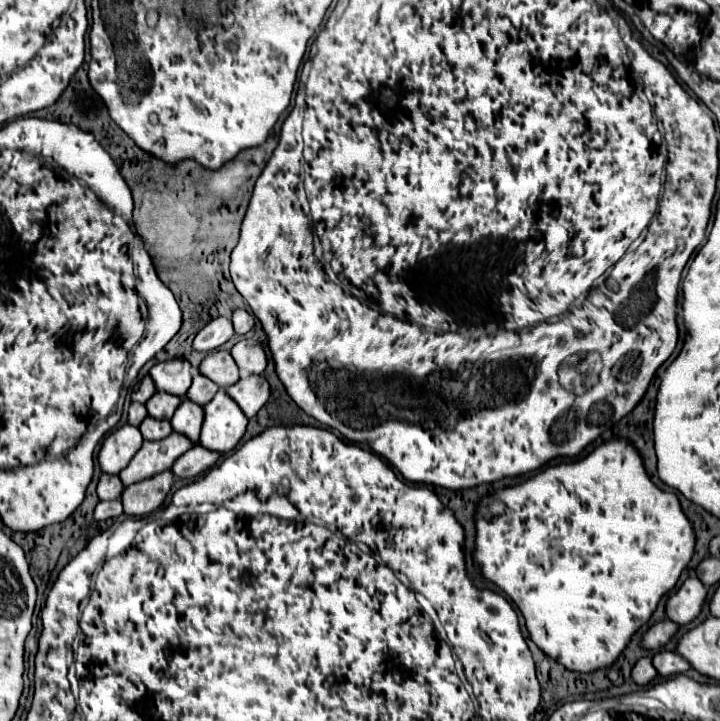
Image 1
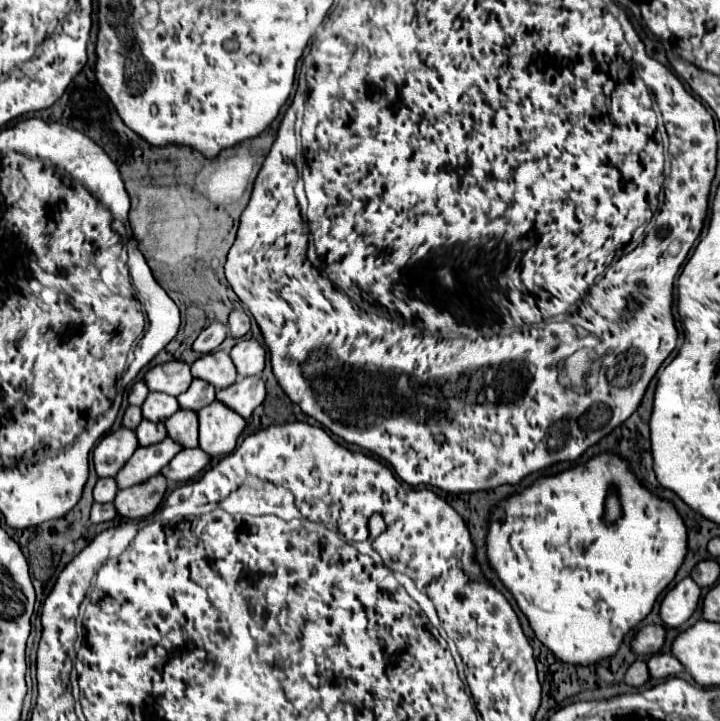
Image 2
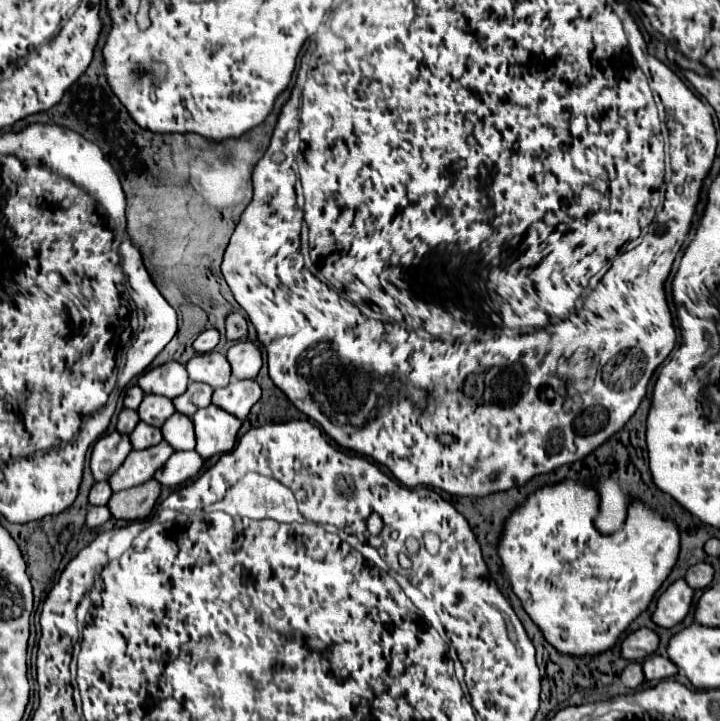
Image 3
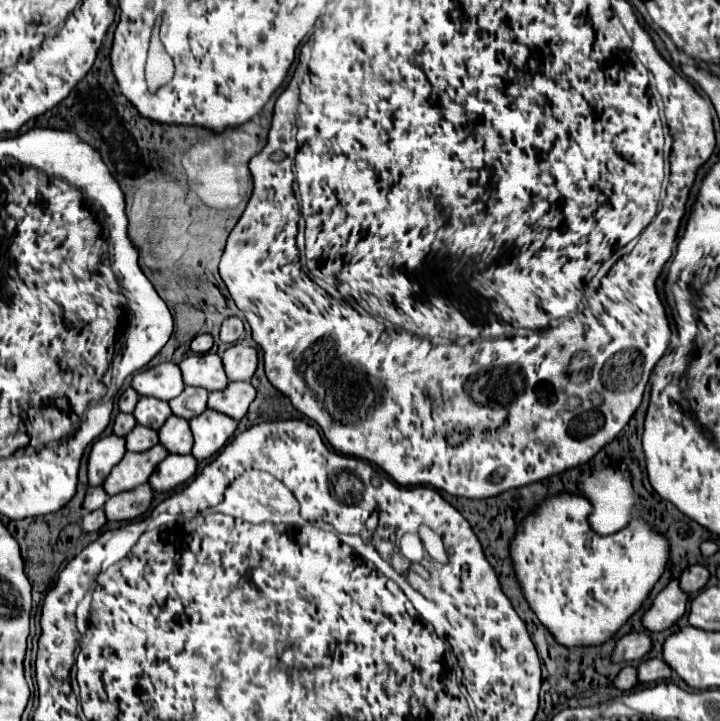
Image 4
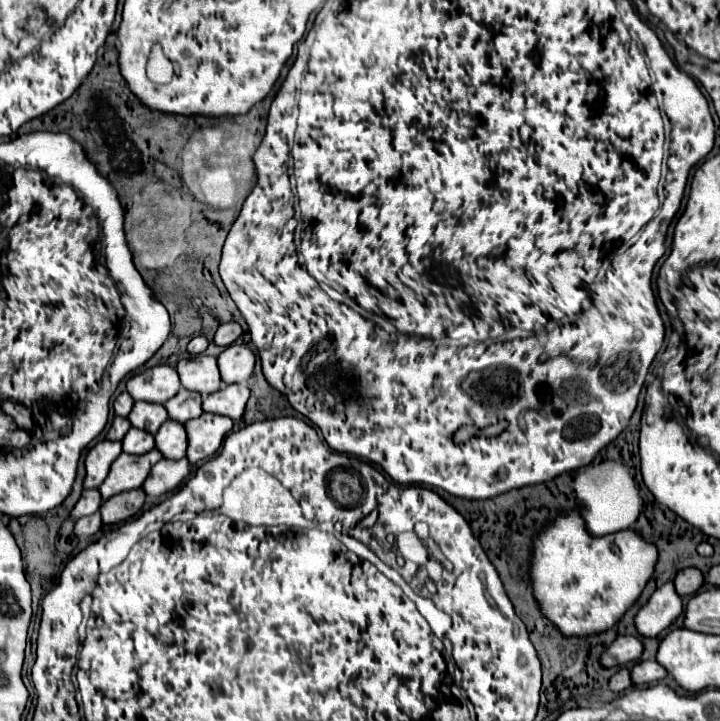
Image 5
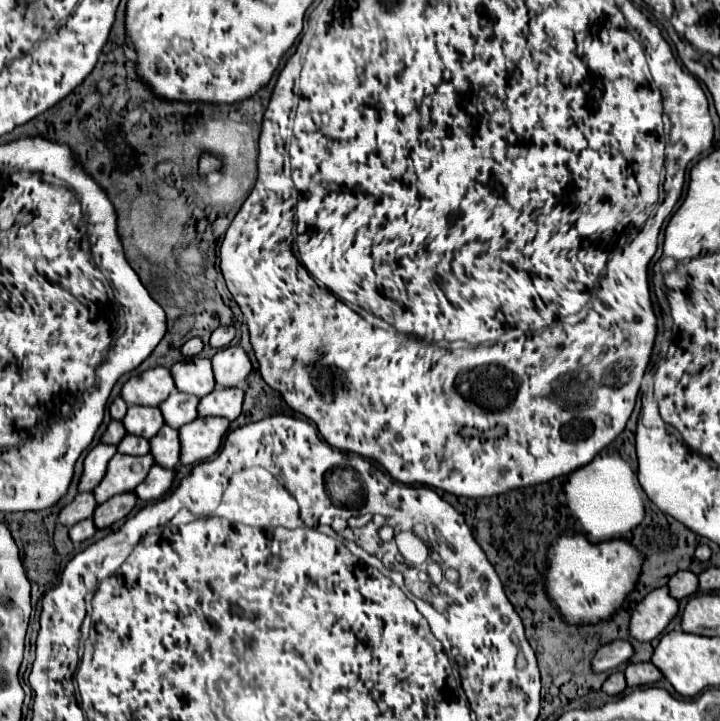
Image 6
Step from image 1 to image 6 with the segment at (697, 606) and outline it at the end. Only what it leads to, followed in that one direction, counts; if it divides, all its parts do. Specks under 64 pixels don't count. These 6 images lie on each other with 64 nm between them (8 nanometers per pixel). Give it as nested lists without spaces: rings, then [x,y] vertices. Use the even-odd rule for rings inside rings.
[[[668,586],[652,590],[632,612],[630,634],[640,642],[654,640],[678,614],[678,600],[670,596]]]

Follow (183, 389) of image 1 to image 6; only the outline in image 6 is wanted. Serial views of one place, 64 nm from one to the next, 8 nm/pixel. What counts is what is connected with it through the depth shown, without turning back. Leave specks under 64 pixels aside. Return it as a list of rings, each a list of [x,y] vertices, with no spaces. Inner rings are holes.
[[[152,368],[132,376],[122,388],[122,398],[128,406],[160,406],[160,402],[164,402],[174,390],[176,384],[172,384],[172,372],[168,368]]]

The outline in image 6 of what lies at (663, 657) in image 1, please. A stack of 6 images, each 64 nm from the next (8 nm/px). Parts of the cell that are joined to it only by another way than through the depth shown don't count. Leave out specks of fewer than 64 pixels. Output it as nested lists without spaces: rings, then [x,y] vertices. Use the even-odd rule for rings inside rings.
[[[638,662],[638,664],[628,664],[628,668],[624,670],[626,674],[626,682],[630,688],[636,686],[646,686],[646,684],[654,684],[658,680],[662,680],[660,670],[652,664],[652,662]]]

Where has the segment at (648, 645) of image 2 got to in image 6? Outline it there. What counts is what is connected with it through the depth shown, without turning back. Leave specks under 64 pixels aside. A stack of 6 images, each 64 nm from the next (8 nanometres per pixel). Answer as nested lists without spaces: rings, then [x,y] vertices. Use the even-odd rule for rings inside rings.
[[[616,640],[602,646],[592,658],[592,668],[596,672],[610,672],[622,664],[626,664],[634,656],[634,646],[628,640]]]

